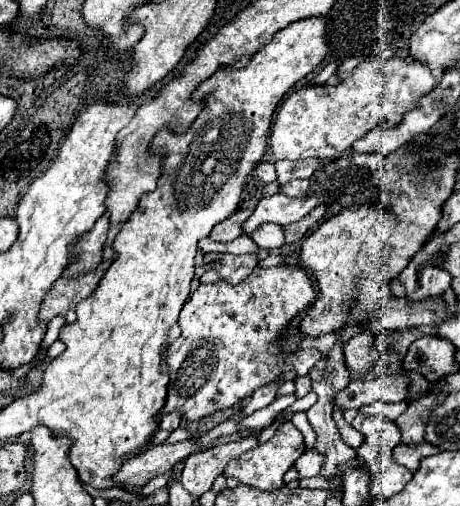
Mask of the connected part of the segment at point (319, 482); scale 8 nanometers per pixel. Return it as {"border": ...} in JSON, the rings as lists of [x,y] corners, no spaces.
{"border":[[[313,476],[313,478],[303,478],[303,480],[299,480],[299,486],[301,486],[301,488],[329,488],[329,484],[335,484],[335,488],[337,488],[337,486],[341,486],[341,478],[325,480],[325,478]]]}

